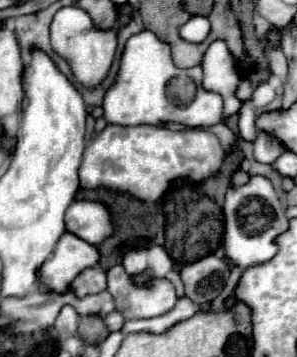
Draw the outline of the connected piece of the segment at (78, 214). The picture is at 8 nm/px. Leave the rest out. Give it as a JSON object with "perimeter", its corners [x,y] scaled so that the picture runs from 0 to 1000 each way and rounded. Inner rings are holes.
{"perimeter":[[[249,563],[222,591],[222,647],[303,686],[337,686],[377,658],[377,613],[343,569]]]}

